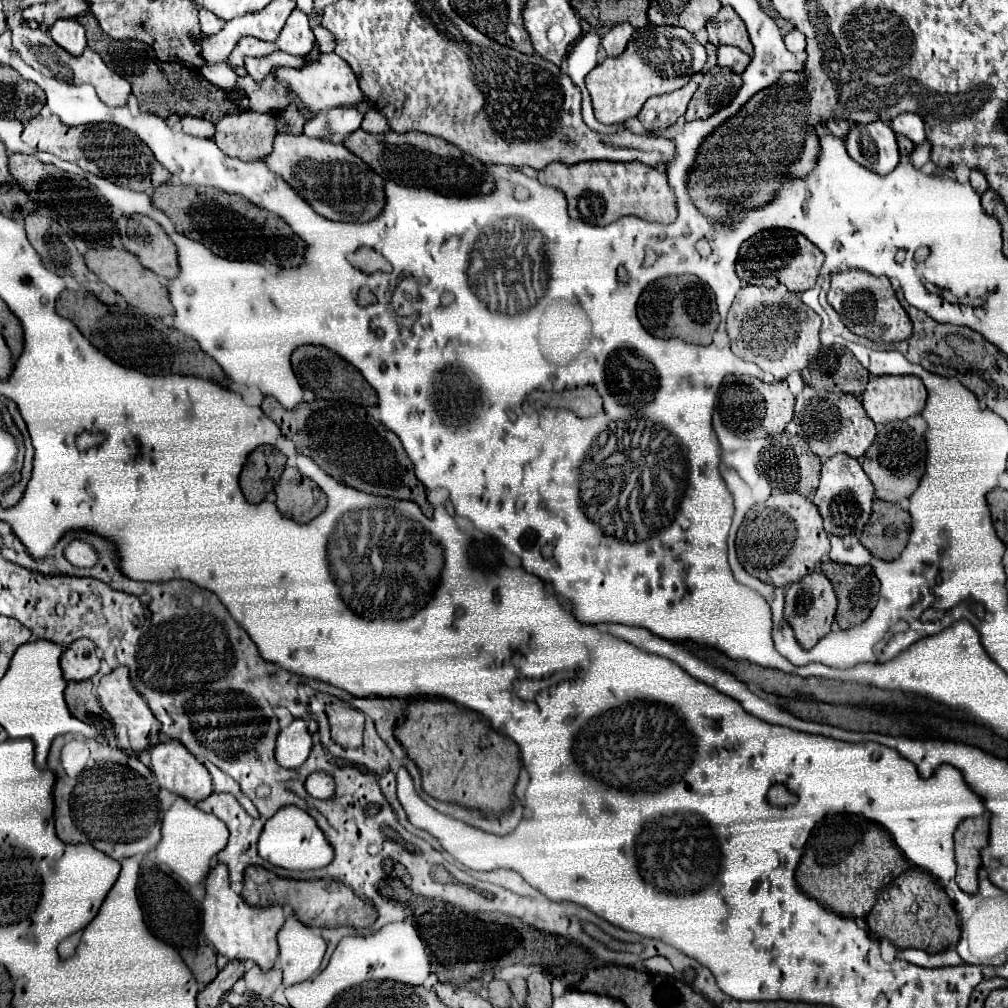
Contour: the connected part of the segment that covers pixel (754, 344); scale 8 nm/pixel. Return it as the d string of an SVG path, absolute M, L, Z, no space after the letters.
M744 286L728 312L732 352L748 362L756 362L764 372L774 374L776 380L784 380L794 370L800 372L816 356L820 348L820 326L822 318L810 312L798 294L782 286Z

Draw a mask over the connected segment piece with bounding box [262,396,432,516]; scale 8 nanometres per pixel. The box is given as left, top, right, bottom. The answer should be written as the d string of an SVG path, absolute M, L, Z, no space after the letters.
M266 396L262 400L262 412L278 424L282 436L292 440L300 454L312 458L334 480L368 494L412 500L426 516L432 516L432 506L426 500L426 488L416 480L402 442L392 430L372 418L366 408L350 402L314 400L300 402L296 408L286 410L274 398Z

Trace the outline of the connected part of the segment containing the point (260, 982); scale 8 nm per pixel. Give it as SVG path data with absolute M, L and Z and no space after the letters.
M252 966L244 974L244 982L246 982L250 992L270 998L274 994L274 990L282 984L282 970L280 968L272 968L272 970L264 972L260 966Z

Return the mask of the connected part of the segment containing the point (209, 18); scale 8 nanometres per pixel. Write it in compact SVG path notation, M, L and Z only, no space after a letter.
M204 8L200 10L200 26L202 26L202 34L206 38L212 36L212 34L216 34L216 32L220 32L220 28L224 28L224 24L226 24L226 20L218 18L210 10L204 10Z

